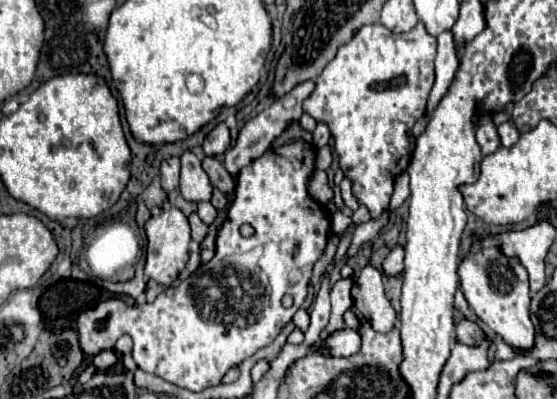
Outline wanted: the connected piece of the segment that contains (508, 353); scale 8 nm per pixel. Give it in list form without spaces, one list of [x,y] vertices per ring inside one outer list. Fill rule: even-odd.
[[[497,342],[495,344],[495,360],[511,360],[513,356],[517,356],[519,352],[515,352],[515,350],[511,350],[511,346],[507,346],[505,342]]]

